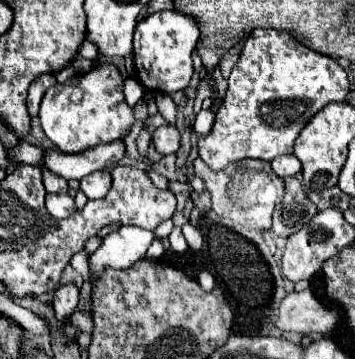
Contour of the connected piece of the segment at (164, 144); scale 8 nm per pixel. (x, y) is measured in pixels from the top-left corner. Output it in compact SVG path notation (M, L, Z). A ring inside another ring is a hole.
M164 124L154 130L152 144L160 154L174 154L180 148L180 132L172 124Z

